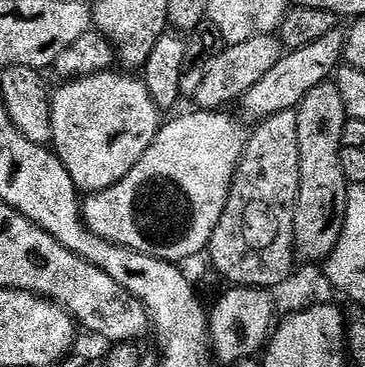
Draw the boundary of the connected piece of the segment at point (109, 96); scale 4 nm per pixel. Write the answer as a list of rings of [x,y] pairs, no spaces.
[[[94,71],[91,77],[86,77],[87,75],[79,76],[77,79],[67,80],[62,83],[58,91],[53,92],[52,100],[50,101],[50,137],[54,145],[52,144],[53,152],[58,154],[58,158],[62,160],[62,166],[68,171],[68,175],[72,179],[75,190],[81,191],[86,195],[93,195],[96,193],[104,192],[108,187],[112,187],[116,183],[120,183],[122,179],[130,171],[132,167],[136,166],[141,159],[141,156],[148,151],[148,147],[152,144],[154,137],[157,135],[160,128],[160,120],[158,121],[158,116],[160,116],[160,110],[158,105],[152,99],[152,95],[148,91],[145,80],[136,78],[134,75],[126,75],[130,77],[121,77],[118,73],[110,73],[114,71]]]

